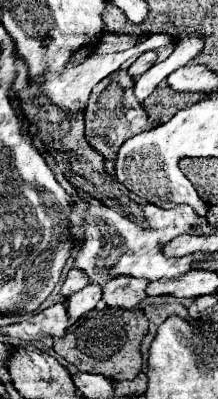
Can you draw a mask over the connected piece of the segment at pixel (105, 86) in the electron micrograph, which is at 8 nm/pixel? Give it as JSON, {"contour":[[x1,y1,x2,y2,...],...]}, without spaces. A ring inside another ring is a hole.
{"contour":[[118,70,96,84,96,88,90,94,84,116,86,116,86,140,92,144,94,150,98,150,106,160,112,160,112,162,116,160,118,148,122,146,124,140,160,124,160,120,156,122,148,120,144,106,136,102,136,96,132,90,132,78,124,70]]}

